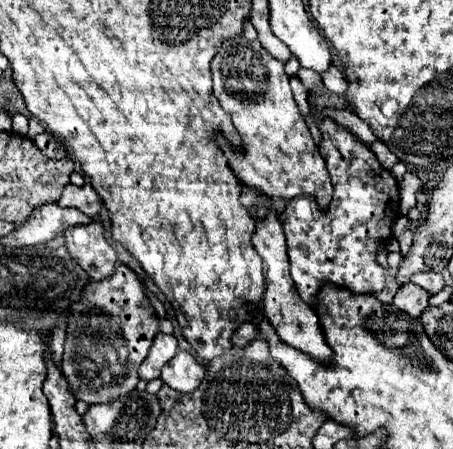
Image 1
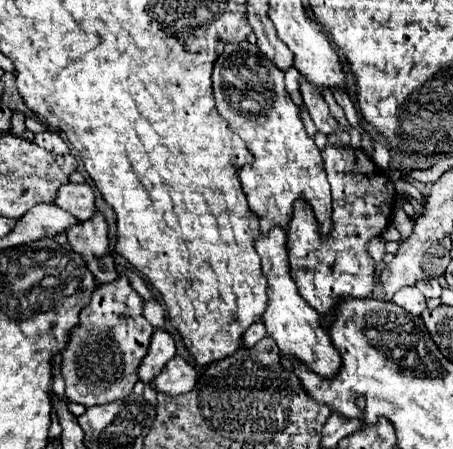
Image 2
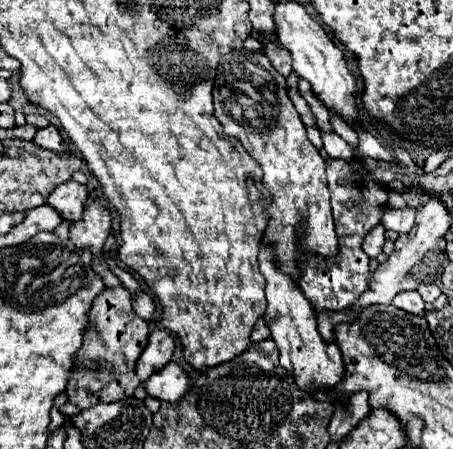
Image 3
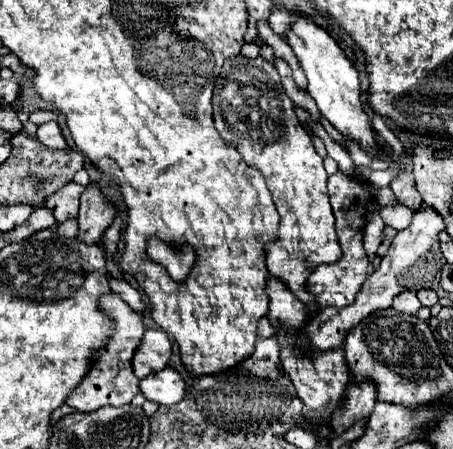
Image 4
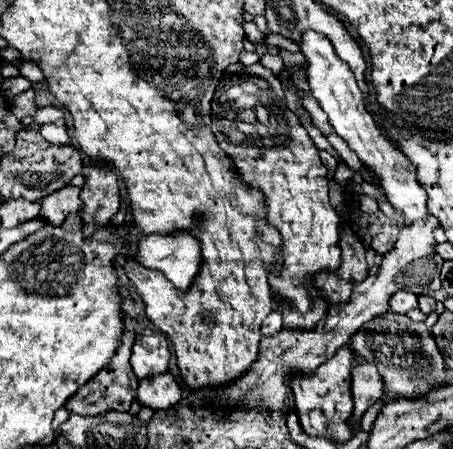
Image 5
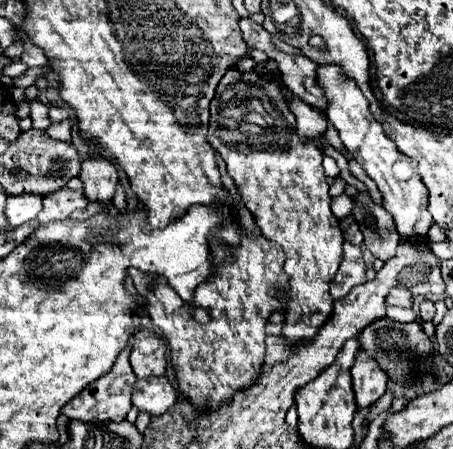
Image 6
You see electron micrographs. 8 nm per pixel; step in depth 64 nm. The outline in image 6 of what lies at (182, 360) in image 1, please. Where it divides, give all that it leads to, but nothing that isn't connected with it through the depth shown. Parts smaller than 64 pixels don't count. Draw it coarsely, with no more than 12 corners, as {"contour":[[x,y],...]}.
{"contour":[[166,376],[136,380],[132,404],[152,416],[176,404]]}

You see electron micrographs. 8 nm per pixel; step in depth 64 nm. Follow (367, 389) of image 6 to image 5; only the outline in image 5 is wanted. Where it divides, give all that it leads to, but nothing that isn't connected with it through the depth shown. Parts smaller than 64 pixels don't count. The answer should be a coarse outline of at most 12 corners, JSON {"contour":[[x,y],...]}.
{"contour":[[374,364],[352,368],[354,426],[370,404],[382,400],[382,378]]}

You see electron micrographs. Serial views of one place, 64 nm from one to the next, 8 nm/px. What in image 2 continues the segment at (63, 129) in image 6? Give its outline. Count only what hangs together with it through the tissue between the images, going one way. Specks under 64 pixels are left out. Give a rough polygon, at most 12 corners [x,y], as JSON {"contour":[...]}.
{"contour":[[52,130],[34,136],[48,152],[66,154],[66,142]]}

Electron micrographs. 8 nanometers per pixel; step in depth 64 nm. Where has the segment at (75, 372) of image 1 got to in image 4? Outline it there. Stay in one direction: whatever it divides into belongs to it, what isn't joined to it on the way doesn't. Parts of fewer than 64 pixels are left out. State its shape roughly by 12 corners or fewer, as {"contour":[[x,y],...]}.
{"contour":[[116,292],[100,298],[114,336],[72,390],[92,412],[138,394],[132,356],[144,322]]}

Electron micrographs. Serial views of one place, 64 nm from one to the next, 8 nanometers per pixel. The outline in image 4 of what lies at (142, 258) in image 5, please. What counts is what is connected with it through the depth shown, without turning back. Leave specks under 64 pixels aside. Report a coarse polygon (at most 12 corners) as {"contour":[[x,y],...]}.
{"contour":[[148,240],[148,256],[184,280],[194,264],[192,248],[176,250]]}

